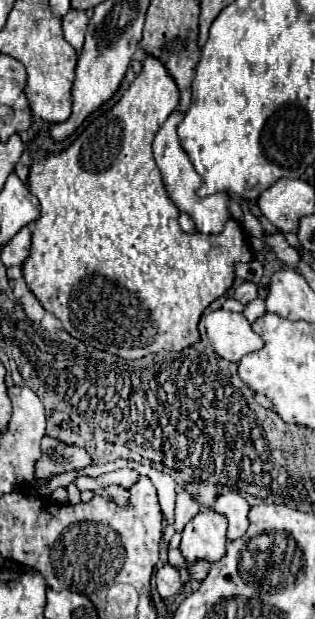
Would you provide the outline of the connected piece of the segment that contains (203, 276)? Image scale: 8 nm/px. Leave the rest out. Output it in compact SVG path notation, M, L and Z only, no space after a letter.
M145 58L143 62L143 70L141 74L135 78L135 82L129 86L129 90L123 94L123 98L105 114L101 114L99 118L95 118L83 132L81 136L61 154L53 154L51 158L45 158L43 162L37 162L31 166L29 172L29 180L27 186L31 190L33 196L37 196L39 204L41 204L41 214L33 224L33 246L31 246L31 254L23 264L23 278L29 286L29 290L35 294L35 298L41 302L41 306L55 314L61 322L63 328L79 338L81 342L95 346L99 350L105 350L109 354L121 356L121 358L143 358L147 354L153 352L163 352L163 350L185 350L189 346L193 346L195 342L201 340L197 324L199 318L203 314L203 310L217 298L221 298L235 280L235 264L237 262L251 262L253 260L253 252L249 246L249 238L247 232L243 230L243 226L229 218L225 222L225 228L221 234L213 234L213 236L203 236L203 234L187 234L181 230L179 226L179 208L173 204L173 200L169 198L169 194L165 192L165 184L161 178L161 172L153 160L153 152L151 152L151 142L157 134L157 130L161 128L161 124L169 118L169 114L173 110L177 110L179 106L179 90L173 82L173 78L167 74L167 70L163 70L161 62L155 62L155 58Z

